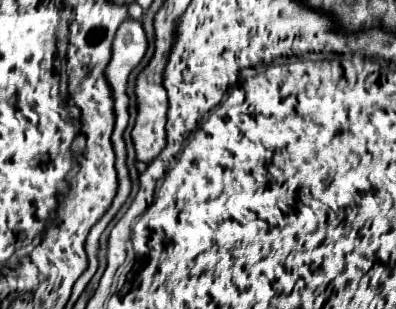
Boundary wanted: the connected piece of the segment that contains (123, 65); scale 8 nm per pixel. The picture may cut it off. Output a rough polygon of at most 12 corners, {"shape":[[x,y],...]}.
{"shape":[[120,27],[108,81],[116,125],[128,125],[128,77],[148,51],[142,27]]}

